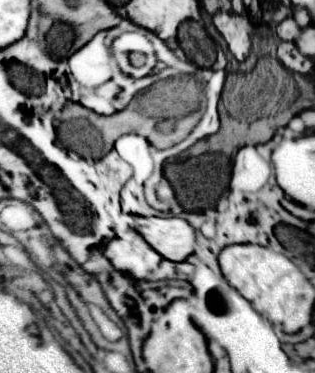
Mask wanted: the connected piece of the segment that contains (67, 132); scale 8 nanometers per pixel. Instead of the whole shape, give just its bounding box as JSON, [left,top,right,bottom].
[57,75,205,159]

